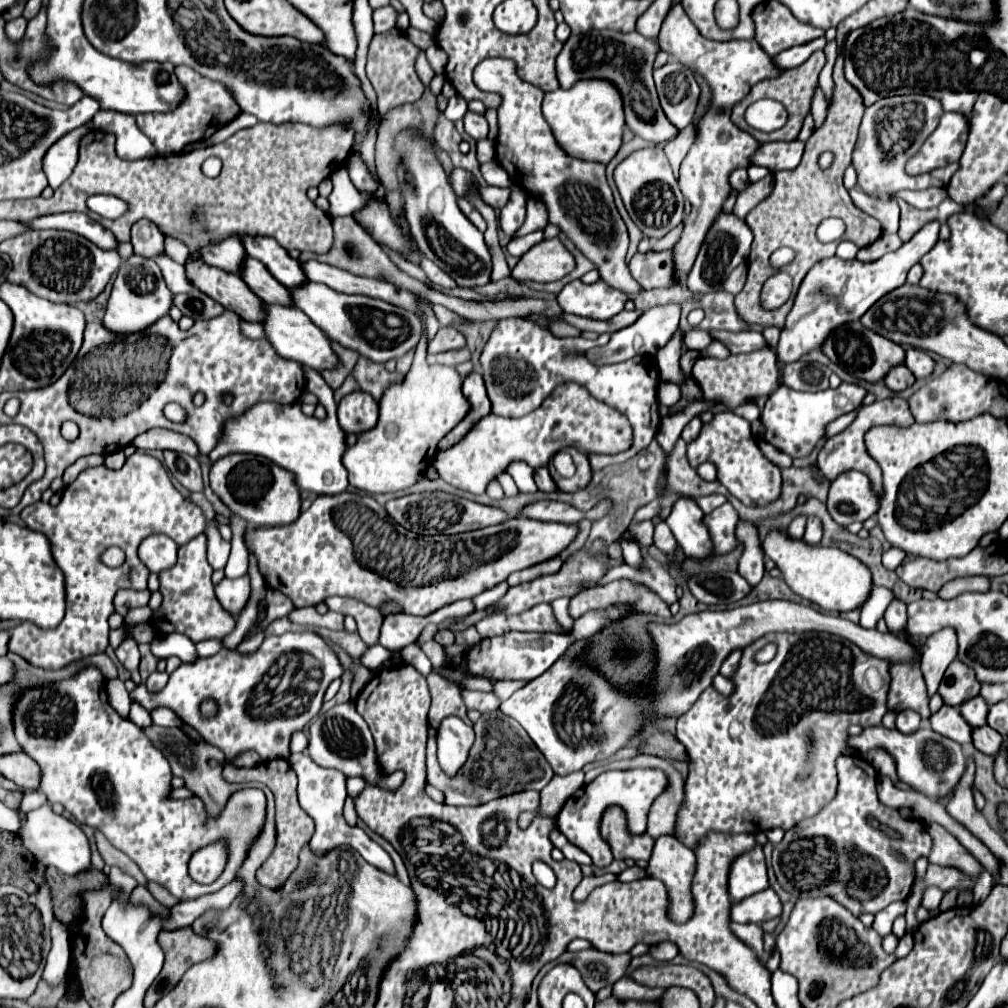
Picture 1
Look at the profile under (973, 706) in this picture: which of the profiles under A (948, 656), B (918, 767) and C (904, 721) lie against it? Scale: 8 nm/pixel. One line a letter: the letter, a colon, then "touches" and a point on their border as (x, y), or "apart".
A: apart
B: apart
C: apart

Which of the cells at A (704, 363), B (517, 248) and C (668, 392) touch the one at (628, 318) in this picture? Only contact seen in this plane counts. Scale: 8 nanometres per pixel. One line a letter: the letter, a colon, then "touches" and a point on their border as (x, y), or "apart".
A: apart
B: apart
C: apart

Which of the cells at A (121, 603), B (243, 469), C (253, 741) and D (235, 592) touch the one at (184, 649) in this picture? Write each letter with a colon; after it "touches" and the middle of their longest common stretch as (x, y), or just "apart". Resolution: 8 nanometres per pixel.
A: apart
B: apart
C: touches (188, 662)
D: apart

